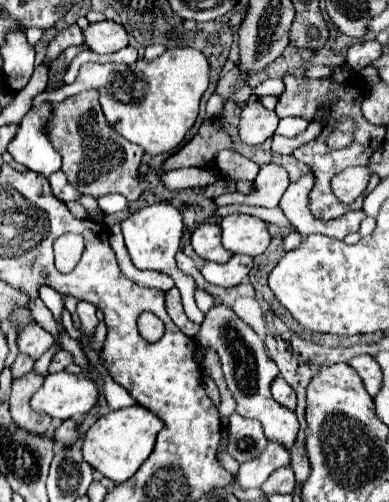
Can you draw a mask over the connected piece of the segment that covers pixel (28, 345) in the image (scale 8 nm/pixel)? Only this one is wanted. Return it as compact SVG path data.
M31 324L27 332L19 334L17 346L21 354L29 356L31 360L39 360L39 356L43 356L53 346L53 336L45 332L39 324Z

